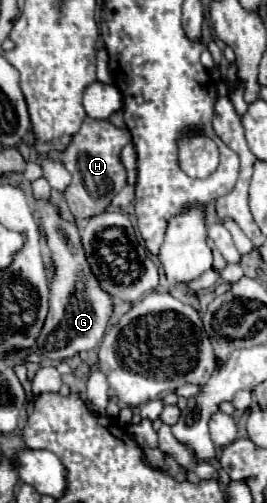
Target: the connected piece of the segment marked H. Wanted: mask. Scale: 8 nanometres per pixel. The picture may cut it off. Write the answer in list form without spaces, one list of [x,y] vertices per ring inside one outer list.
[[[85,117],[81,129],[71,137],[65,149],[49,151],[47,157],[51,161],[59,161],[71,173],[71,185],[65,189],[65,199],[75,215],[75,219],[89,219],[103,213],[113,195],[117,195],[127,183],[127,171],[121,163],[121,149],[131,141],[131,133],[127,129],[119,129],[111,125],[107,119],[91,119]]]

